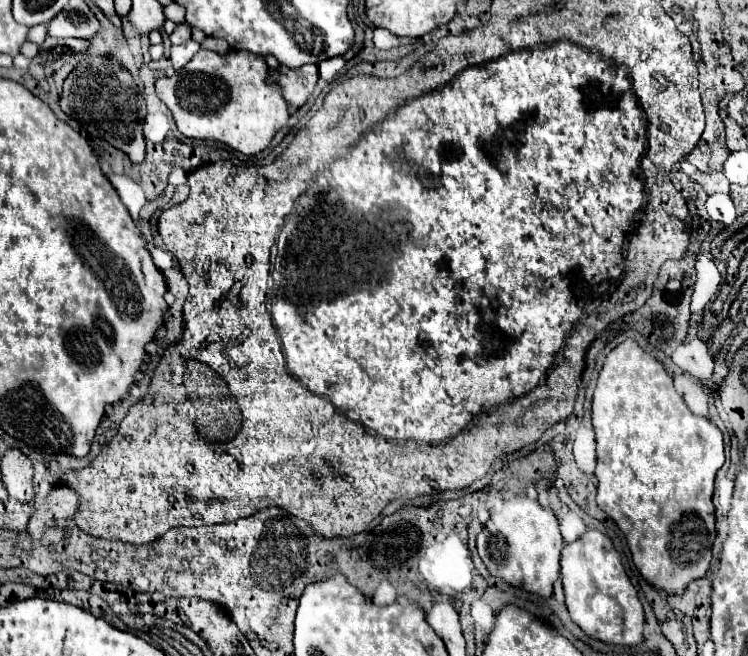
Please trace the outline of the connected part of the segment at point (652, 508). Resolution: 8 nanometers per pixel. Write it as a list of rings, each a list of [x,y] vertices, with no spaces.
[[[626,339],[624,343],[620,343],[616,349],[612,349],[602,365],[602,371],[598,375],[596,381],[596,389],[594,389],[594,397],[592,397],[592,423],[594,423],[594,431],[596,431],[596,455],[598,455],[598,463],[596,463],[596,477],[598,477],[598,505],[602,507],[602,511],[612,517],[616,521],[616,525],[620,527],[620,531],[626,535],[628,547],[632,551],[632,561],[638,567],[640,575],[654,587],[664,589],[668,593],[676,593],[680,595],[684,591],[684,587],[706,575],[708,567],[710,567],[710,551],[712,551],[712,543],[716,537],[716,529],[714,529],[714,505],[712,505],[712,493],[714,493],[714,477],[716,471],[724,465],[724,443],[722,443],[722,431],[708,421],[706,417],[696,417],[688,405],[684,403],[682,395],[676,393],[672,377],[666,373],[664,365],[660,361],[656,361],[650,353],[646,353],[636,339]]]

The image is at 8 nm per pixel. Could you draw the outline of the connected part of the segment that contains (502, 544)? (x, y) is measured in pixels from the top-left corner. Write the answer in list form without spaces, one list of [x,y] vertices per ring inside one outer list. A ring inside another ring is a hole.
[[[514,495],[504,501],[500,513],[490,515],[478,533],[476,545],[480,559],[492,575],[530,593],[552,595],[552,585],[560,577],[560,551],[566,545],[552,507],[532,501],[528,495]]]

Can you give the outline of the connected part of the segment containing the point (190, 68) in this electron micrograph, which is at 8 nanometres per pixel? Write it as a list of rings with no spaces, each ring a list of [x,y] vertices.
[[[200,49],[198,55],[174,77],[162,77],[156,81],[156,93],[166,103],[176,119],[176,127],[184,137],[190,139],[212,139],[226,143],[228,147],[244,153],[256,155],[270,145],[274,135],[288,123],[288,103],[282,95],[282,87],[278,83],[268,81],[268,65],[260,55],[250,51],[228,51],[226,55]]]

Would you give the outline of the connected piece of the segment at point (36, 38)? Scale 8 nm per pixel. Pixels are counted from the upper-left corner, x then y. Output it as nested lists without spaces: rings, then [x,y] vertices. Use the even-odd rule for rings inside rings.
[[[36,25],[30,29],[28,33],[28,41],[34,41],[34,43],[44,43],[44,39],[48,37],[48,25]]]

